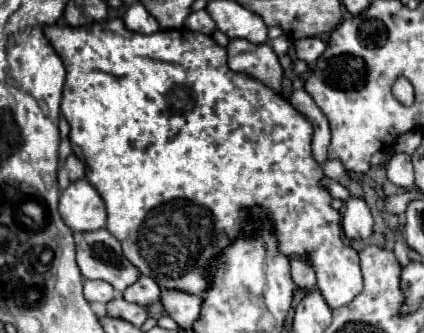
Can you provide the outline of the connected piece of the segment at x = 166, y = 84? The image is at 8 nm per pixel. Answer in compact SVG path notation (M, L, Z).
M108 19L100 23L90 23L84 27L68 27L68 25L46 25L44 35L50 39L54 51L60 55L64 67L68 69L68 77L64 83L64 95L62 95L62 115L70 125L70 145L76 157L84 157L86 163L86 179L96 187L100 197L106 203L108 211L108 231L122 243L124 257L138 267L138 271L146 277L152 277L162 289L180 289L186 293L204 293L206 289L206 265L208 259L222 253L224 247L228 247L234 237L244 229L250 233L252 225L242 225L246 215L242 213L242 207L252 207L252 205L262 205L268 209L270 219L276 223L276 233L280 241L280 251L284 255L302 255L308 253L316 277L318 277L318 287L326 299L326 303L336 309L346 303L350 303L360 291L362 291L362 275L360 275L360 265L358 265L358 253L344 245L342 237L342 227L340 227L340 213L330 207L332 197L328 195L326 189L318 185L322 179L322 169L312 157L312 125L310 121L296 111L282 95L270 91L264 83L254 81L252 77L244 73L234 73L228 63L226 63L226 49L220 47L210 35L202 35L196 31L188 31L186 27L182 29L162 29L162 33L152 33L152 35L138 35L130 29L126 29L122 19Z

